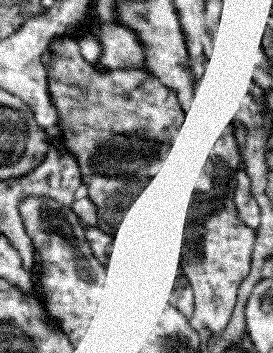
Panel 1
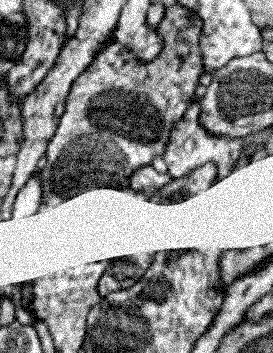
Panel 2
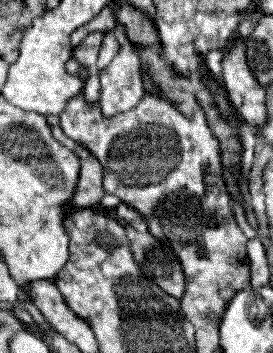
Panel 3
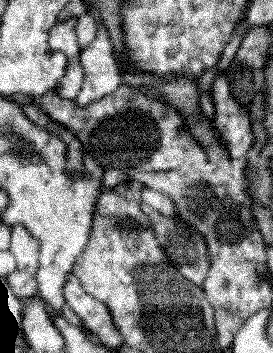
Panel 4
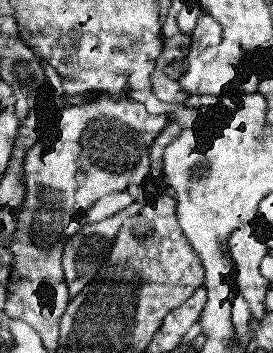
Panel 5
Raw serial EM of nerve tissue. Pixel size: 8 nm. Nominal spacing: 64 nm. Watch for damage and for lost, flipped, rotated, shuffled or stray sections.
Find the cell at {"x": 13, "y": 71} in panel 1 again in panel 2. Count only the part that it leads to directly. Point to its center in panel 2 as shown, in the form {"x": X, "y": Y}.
{"x": 228, "y": 34}

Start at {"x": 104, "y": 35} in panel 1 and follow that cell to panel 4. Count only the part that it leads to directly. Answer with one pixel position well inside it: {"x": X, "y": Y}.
{"x": 102, "y": 75}

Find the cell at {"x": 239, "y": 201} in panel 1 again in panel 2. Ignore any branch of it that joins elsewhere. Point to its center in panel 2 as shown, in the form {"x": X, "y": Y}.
{"x": 27, "y": 199}

